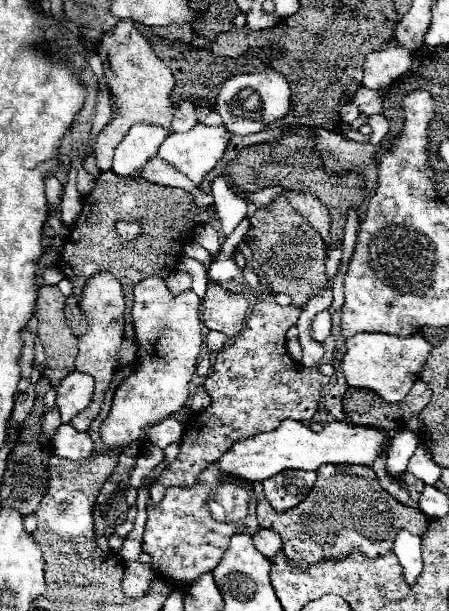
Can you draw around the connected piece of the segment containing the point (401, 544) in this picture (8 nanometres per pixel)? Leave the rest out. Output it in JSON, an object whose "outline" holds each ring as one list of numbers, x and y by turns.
{"outline":[[400,531,394,541,394,553,404,569,404,581,412,587,422,573,422,555,420,555,420,537,414,537,406,531]]}

